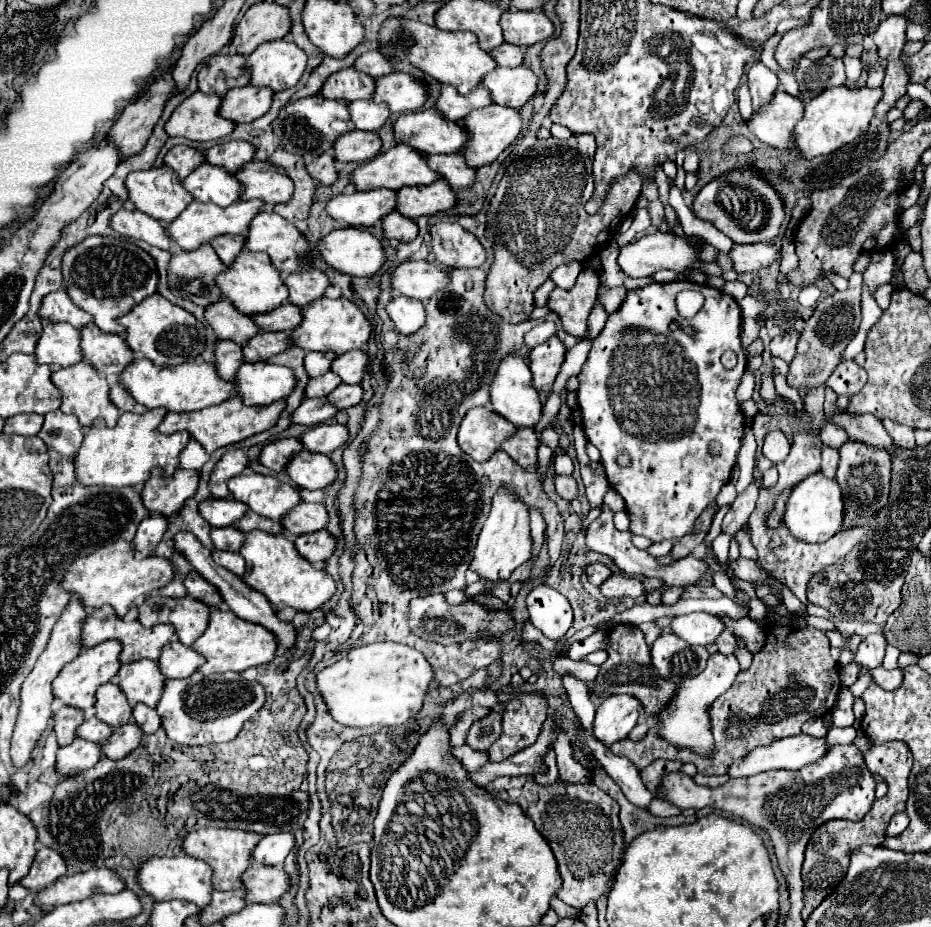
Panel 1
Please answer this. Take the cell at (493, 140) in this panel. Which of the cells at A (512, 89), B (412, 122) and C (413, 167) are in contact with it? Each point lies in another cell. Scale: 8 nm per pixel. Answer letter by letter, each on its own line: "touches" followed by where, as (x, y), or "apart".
A: touches (504, 105)
B: touches (466, 135)
C: apart

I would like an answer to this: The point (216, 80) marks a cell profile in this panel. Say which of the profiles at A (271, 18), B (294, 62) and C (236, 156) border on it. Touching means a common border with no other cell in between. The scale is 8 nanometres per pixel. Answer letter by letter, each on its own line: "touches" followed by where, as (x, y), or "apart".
A: touches (240, 53)
B: touches (246, 70)
C: apart

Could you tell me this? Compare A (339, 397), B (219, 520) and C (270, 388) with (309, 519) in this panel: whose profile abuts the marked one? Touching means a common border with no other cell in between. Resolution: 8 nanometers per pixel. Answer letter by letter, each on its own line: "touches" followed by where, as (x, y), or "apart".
A: apart
B: apart
C: apart

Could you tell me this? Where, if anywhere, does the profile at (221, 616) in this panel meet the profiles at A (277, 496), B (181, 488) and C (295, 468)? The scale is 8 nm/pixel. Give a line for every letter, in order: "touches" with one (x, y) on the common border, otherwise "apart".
A: apart
B: apart
C: apart

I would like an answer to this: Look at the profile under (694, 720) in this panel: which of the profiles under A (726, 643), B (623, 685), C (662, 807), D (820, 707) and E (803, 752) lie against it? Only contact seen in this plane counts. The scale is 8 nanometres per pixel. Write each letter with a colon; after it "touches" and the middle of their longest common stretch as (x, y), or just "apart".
A: touches (725, 652)
B: touches (667, 702)
C: apart
D: touches (710, 728)
E: apart

